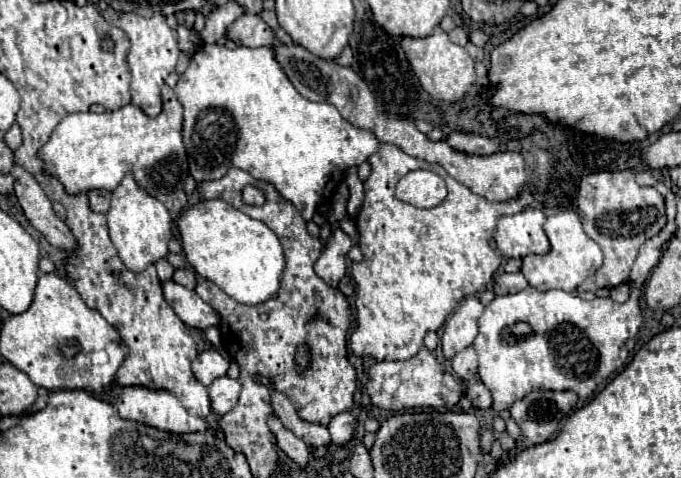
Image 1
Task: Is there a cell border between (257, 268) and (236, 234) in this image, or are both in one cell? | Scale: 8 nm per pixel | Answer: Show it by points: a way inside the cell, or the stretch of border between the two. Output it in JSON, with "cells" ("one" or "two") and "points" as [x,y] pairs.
{"cells":"one","points":[[248,248]]}

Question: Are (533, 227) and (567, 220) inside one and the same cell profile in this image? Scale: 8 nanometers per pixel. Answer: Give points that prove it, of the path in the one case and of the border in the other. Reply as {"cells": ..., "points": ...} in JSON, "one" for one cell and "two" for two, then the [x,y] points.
{"cells":"two","points":[[522,259],[527,257],[527,255],[531,255],[531,253],[545,255],[545,253],[550,251],[549,237],[543,231],[545,215]]}

